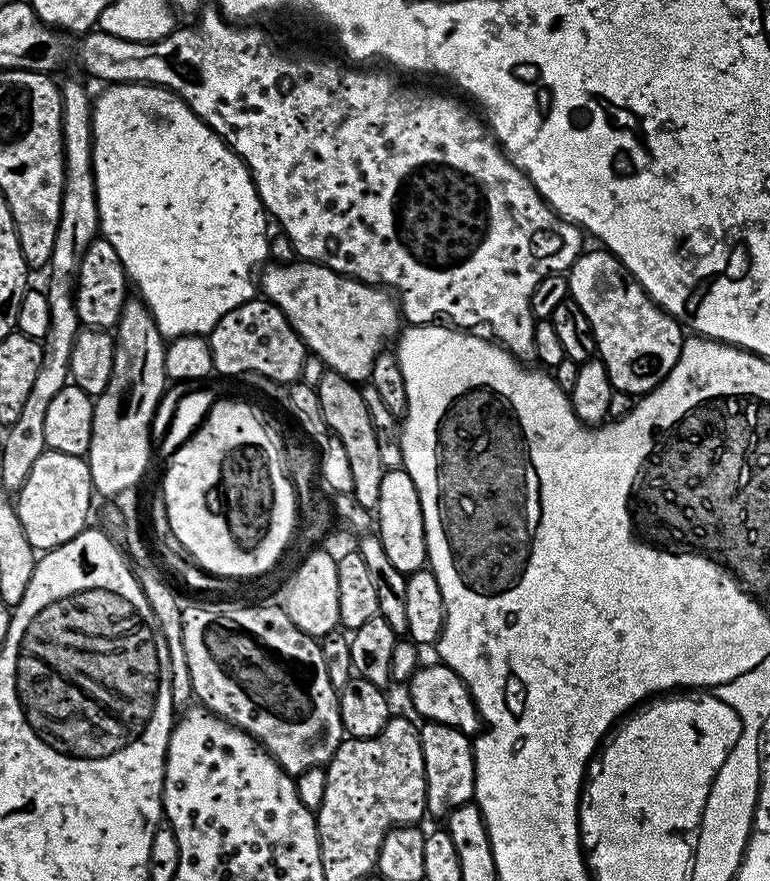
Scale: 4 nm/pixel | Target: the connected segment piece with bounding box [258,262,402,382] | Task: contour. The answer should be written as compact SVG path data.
M315 262L295 263L265 267L264 277L258 280L259 287L260 284L264 287L263 295L286 314L294 330L304 339L305 349L311 355L313 352L325 369L342 374L348 380L367 381L374 358L401 327L397 301L387 291L342 276L333 268Z

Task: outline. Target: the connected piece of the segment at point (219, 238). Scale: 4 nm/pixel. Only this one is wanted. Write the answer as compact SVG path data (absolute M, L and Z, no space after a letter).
M114 84L105 87L105 92L100 97L95 97L92 106L92 173L96 179L96 205L98 206L98 214L100 215L99 231L102 233L103 239L110 242L110 246L114 246L114 250L118 250L118 258L124 267L124 274L129 281L137 288L139 299L144 301L152 317L156 320L158 330L165 338L175 338L177 336L198 336L207 334L212 331L214 325L221 320L230 310L234 310L238 306L242 306L246 301L253 299L252 284L254 288L254 276L252 280L252 271L256 267L259 269L265 263L264 259L268 256L268 224L270 225L270 217L260 200L260 195L256 189L256 184L252 181L252 174L248 171L248 167L244 165L243 160L232 151L224 142L223 135L217 129L211 128L209 124L203 124L197 116L190 110L190 106L185 100L181 100L176 93L171 92L169 88L158 88L154 84Z

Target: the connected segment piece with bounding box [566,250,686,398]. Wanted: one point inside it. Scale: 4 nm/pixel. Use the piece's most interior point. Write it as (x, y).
(639, 343)

